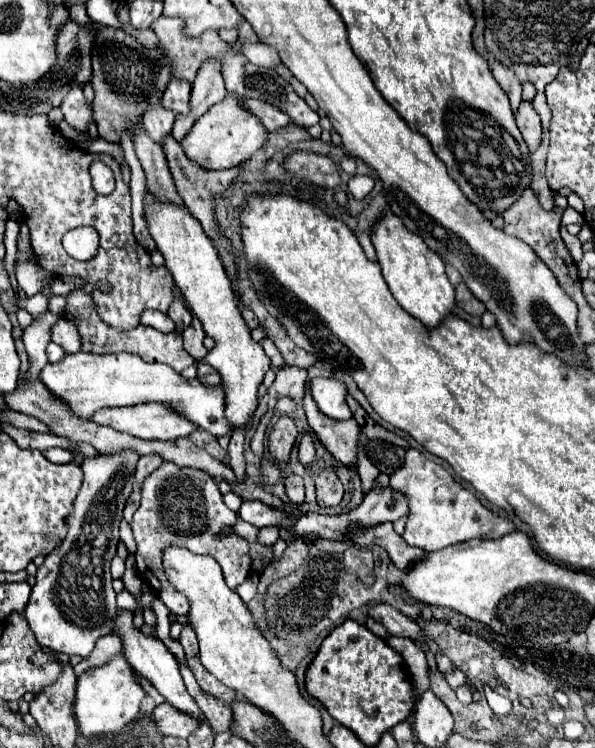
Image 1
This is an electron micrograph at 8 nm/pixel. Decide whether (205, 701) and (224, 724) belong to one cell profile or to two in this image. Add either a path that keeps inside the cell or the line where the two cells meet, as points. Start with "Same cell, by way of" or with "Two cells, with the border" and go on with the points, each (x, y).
Same cell, by way of (213, 709)

